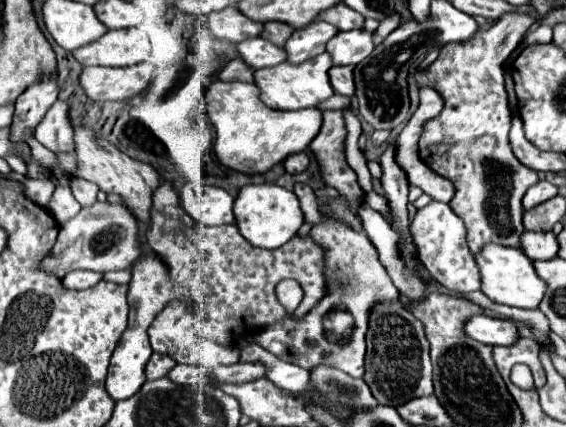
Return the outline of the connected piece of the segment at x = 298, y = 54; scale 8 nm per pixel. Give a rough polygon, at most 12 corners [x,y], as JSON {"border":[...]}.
{"border":[[315,20],[285,42],[287,62],[301,64],[325,52],[337,34],[329,22]]}

